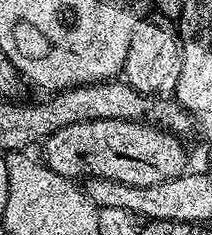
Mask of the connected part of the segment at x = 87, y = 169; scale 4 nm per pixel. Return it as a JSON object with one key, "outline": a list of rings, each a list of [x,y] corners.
{"outline":[[[101,119],[85,120],[66,125],[41,143],[42,158],[53,173],[61,173],[68,181],[78,180],[78,175],[87,179],[112,179],[121,184],[157,185],[161,181],[173,180],[187,170],[187,153],[182,138],[174,132],[142,120]]]}

